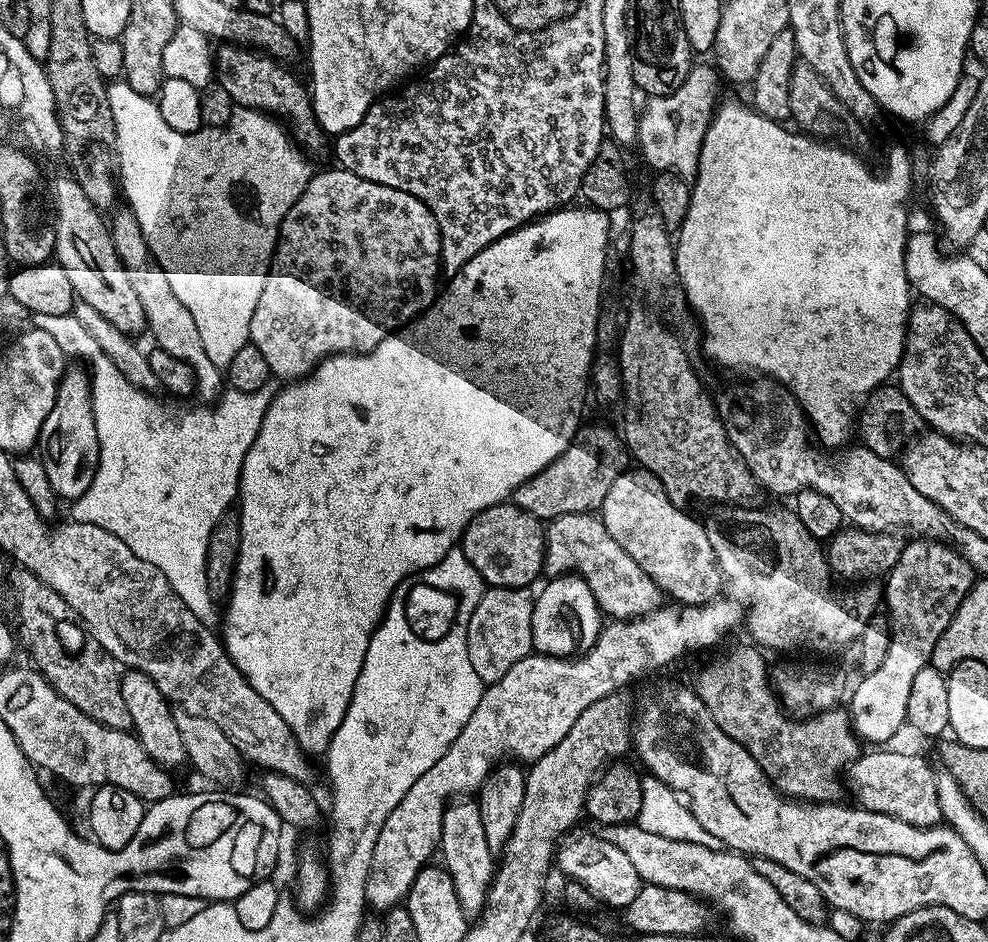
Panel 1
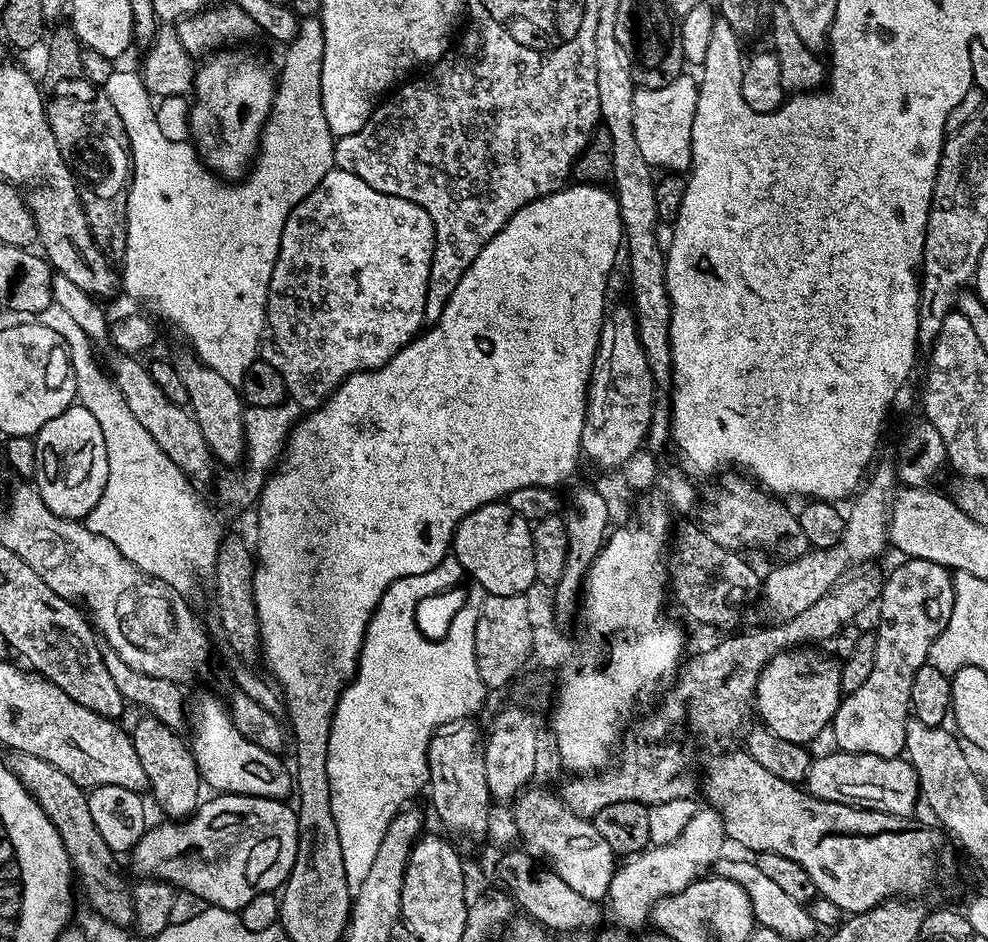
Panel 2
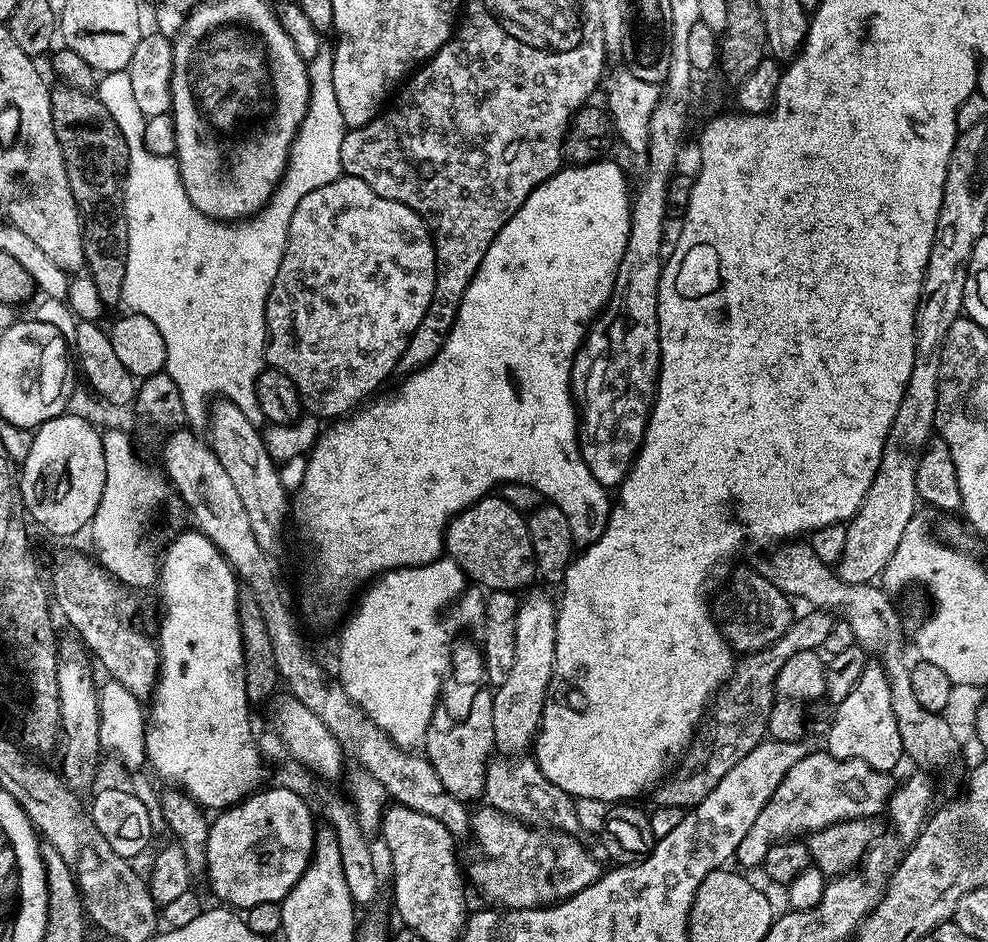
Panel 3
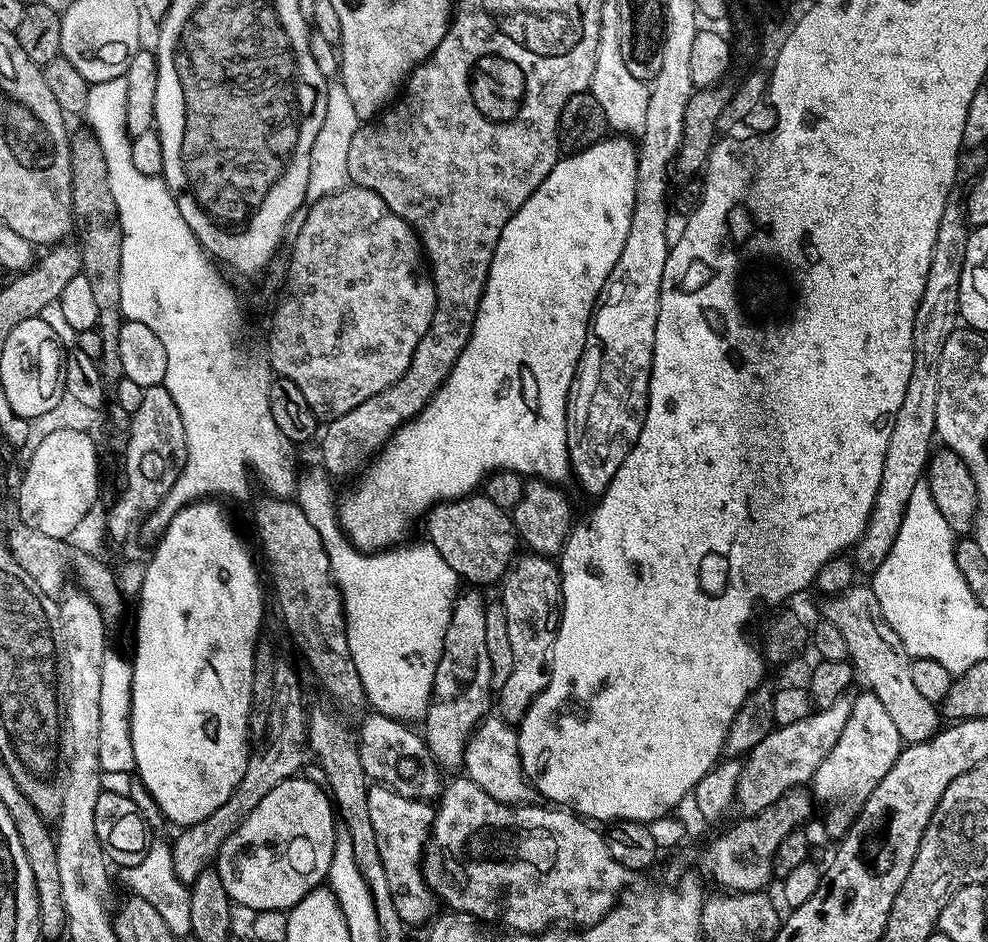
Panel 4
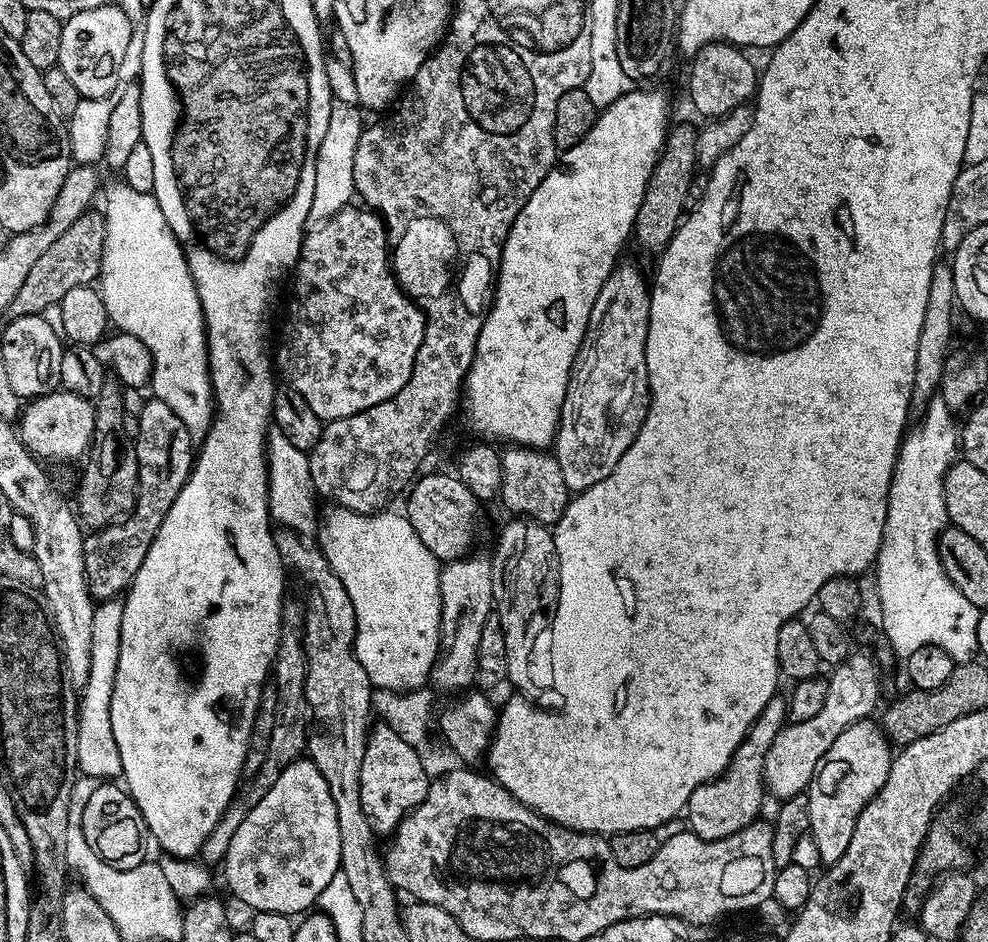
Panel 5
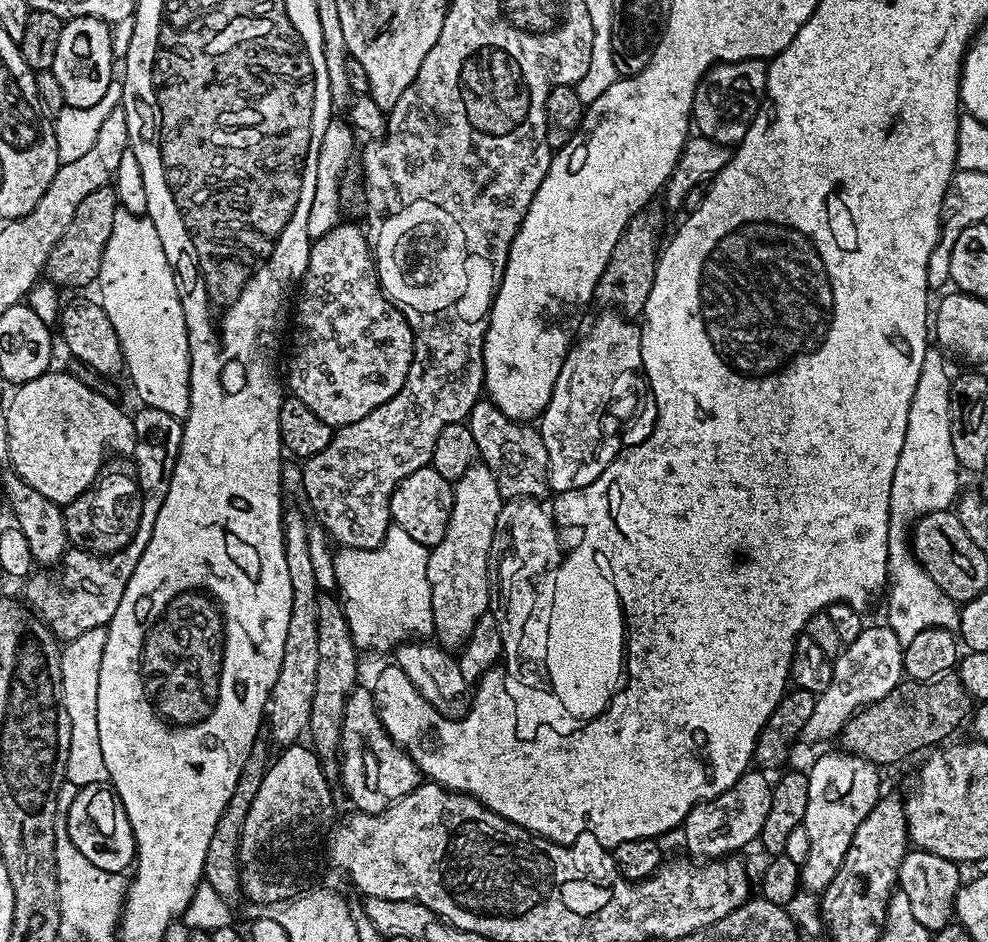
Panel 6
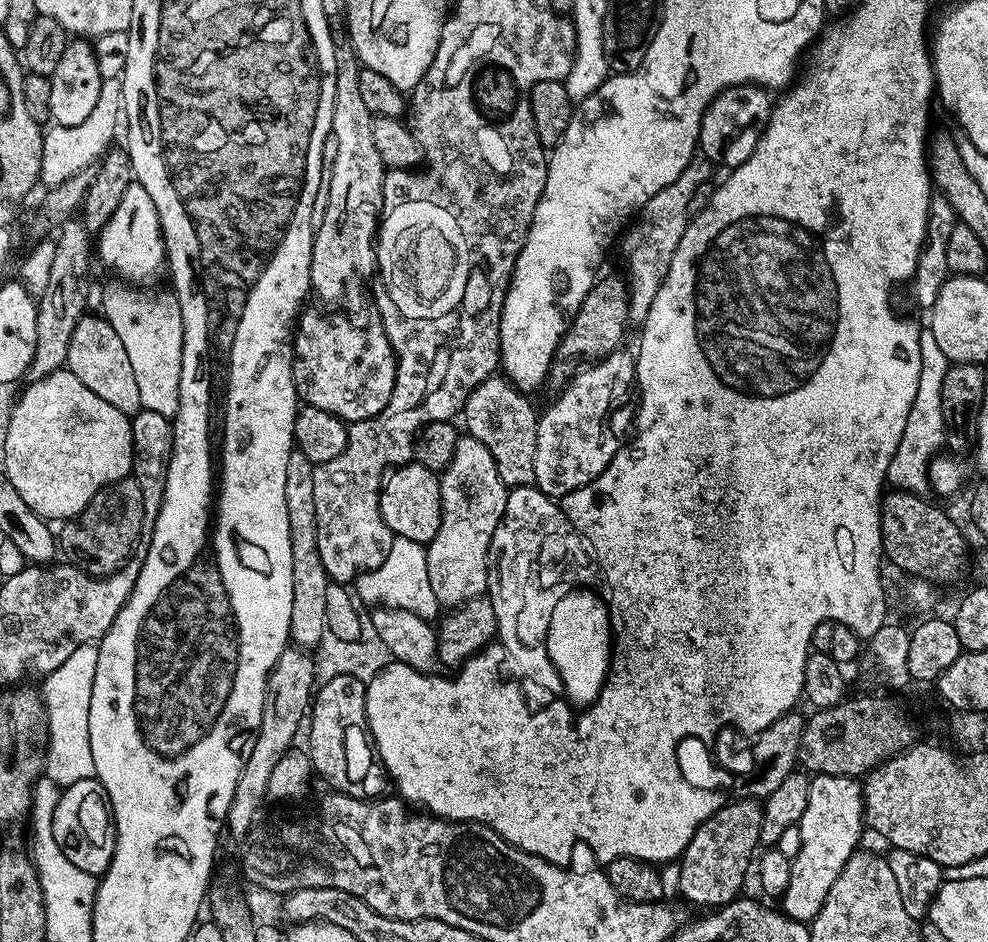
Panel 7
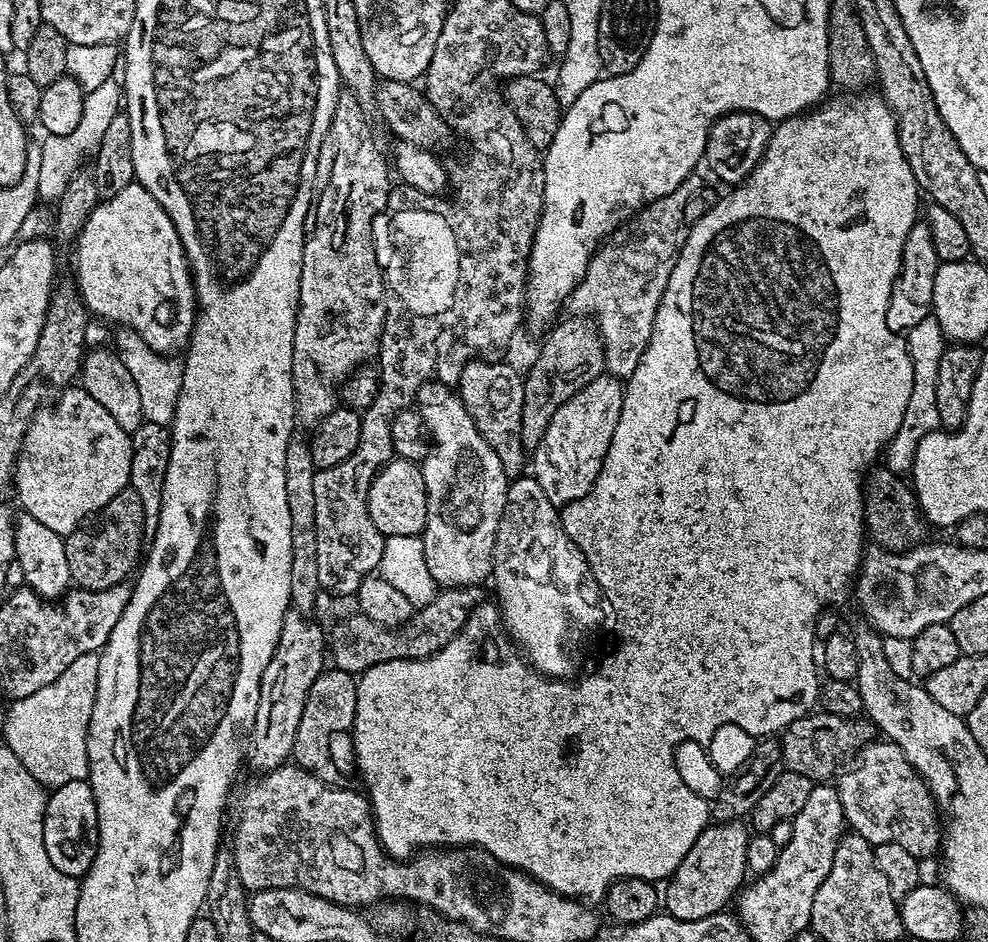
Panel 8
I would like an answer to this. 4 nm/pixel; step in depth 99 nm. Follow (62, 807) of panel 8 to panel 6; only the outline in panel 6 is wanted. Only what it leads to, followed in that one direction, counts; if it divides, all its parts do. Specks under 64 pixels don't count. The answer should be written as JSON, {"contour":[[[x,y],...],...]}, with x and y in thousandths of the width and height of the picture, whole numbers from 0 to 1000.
{"contour":[[[108,831],[92,832],[80,838],[67,860],[67,874],[71,894],[99,924],[124,927],[126,921],[133,923],[138,912],[138,891],[128,868],[128,860],[117,845],[117,838]]]}

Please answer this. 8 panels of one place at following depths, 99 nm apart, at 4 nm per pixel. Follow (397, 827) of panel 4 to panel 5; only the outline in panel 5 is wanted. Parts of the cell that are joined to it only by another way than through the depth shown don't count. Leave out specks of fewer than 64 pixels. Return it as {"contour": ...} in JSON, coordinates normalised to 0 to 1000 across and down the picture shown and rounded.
{"contour":[[[378,768],[372,778],[364,823],[366,864],[370,864],[370,873],[374,873],[378,884],[382,889],[392,889],[414,862],[428,854],[434,831],[434,824],[427,817],[420,796],[392,769]]]}

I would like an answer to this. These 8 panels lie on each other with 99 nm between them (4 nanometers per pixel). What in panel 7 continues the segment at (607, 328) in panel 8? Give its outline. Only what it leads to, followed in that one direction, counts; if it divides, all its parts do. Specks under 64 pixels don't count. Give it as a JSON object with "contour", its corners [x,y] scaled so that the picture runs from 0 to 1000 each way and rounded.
{"contour":[[[701,168],[694,180],[690,180],[690,185],[686,185],[686,189],[682,189],[682,193],[674,197],[674,202],[666,202],[666,206],[662,206],[662,210],[658,210],[658,214],[654,214],[654,219],[635,239],[631,247],[632,280],[636,283],[636,333],[641,341],[650,342],[654,338],[658,321],[662,321],[662,312],[666,312],[678,287],[682,265],[686,265],[686,257],[690,257],[690,248],[696,242],[698,230],[694,225],[694,218],[698,210],[702,210],[702,202],[706,202],[706,197],[722,190],[721,183],[723,176],[718,170]]]}

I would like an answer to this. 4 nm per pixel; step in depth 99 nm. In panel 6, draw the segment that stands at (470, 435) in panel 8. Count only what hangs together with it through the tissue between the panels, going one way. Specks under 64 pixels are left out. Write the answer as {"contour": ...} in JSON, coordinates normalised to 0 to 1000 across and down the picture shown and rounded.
{"contour":[[[489,490],[479,493],[457,519],[457,545],[447,575],[433,587],[435,643],[440,683],[447,688],[465,690],[476,677],[484,656],[496,645],[494,593],[500,571],[500,558],[511,532],[506,528],[504,512]]]}

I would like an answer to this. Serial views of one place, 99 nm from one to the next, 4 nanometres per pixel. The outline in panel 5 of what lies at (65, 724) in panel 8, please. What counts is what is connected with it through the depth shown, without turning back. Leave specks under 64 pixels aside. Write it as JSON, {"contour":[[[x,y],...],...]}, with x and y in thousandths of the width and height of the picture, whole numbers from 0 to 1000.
{"contour":[[[124,636],[100,638],[93,646],[93,689],[91,690],[91,711],[89,723],[83,727],[79,739],[79,792],[77,813],[94,829],[109,830],[123,821],[123,805],[119,800],[119,788],[115,788],[115,775],[111,775],[111,741],[115,720],[119,711],[119,690],[123,673]]]}

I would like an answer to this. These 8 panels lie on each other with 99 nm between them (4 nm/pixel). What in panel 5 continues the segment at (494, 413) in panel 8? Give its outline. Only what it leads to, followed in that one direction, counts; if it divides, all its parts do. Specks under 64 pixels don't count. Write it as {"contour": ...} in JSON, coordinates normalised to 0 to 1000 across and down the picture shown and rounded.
{"contour":[[[514,473],[506,480],[508,516],[504,528],[523,549],[539,552],[552,558],[562,558],[573,541],[577,523],[569,507],[569,495],[565,495],[558,479],[529,473]]]}

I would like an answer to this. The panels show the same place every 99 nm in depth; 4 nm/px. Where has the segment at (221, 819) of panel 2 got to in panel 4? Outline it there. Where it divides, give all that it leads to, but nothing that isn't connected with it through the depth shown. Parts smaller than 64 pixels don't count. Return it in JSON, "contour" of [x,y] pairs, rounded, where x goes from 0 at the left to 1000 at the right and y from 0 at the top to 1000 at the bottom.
{"contour":[[[301,822],[277,834],[277,839],[273,839],[273,843],[269,843],[269,847],[265,847],[257,860],[253,860],[245,877],[241,877],[241,881],[237,881],[223,899],[221,925],[232,955],[236,961],[243,963],[244,960],[247,964],[255,964],[256,969],[265,966],[290,968],[306,958],[310,949],[331,935],[334,913],[338,911],[341,882],[342,873],[337,852],[325,833]]]}

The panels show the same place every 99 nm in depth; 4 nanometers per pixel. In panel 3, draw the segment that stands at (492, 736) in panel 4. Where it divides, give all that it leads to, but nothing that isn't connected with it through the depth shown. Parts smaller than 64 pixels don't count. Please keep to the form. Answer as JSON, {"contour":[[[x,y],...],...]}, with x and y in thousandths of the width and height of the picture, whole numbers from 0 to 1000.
{"contour":[[[538,805],[495,806],[489,848],[493,857],[503,858],[510,866],[518,866],[540,879],[554,879],[576,885],[586,884],[587,866],[583,863],[584,850],[573,839],[561,834],[548,822]]]}

